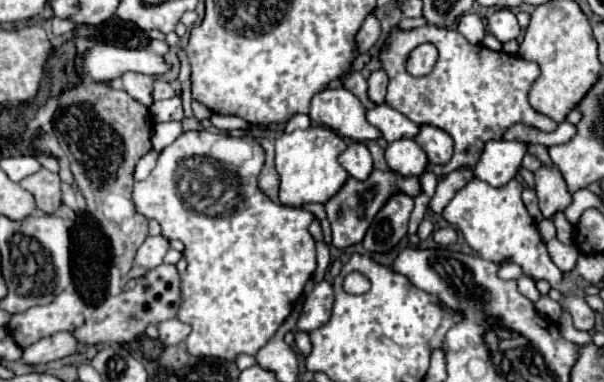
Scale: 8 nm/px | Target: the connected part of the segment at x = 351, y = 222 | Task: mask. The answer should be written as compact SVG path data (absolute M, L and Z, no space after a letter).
M375 170L369 174L369 178L365 182L357 182L357 178L347 178L345 186L341 186L341 190L325 204L325 212L327 212L327 220L331 224L333 230L333 246L337 248L347 248L353 246L357 242L363 240L367 228L371 226L375 214L385 206L385 202L397 194L403 192L411 198L421 194L421 182L419 176L399 176L393 170Z

